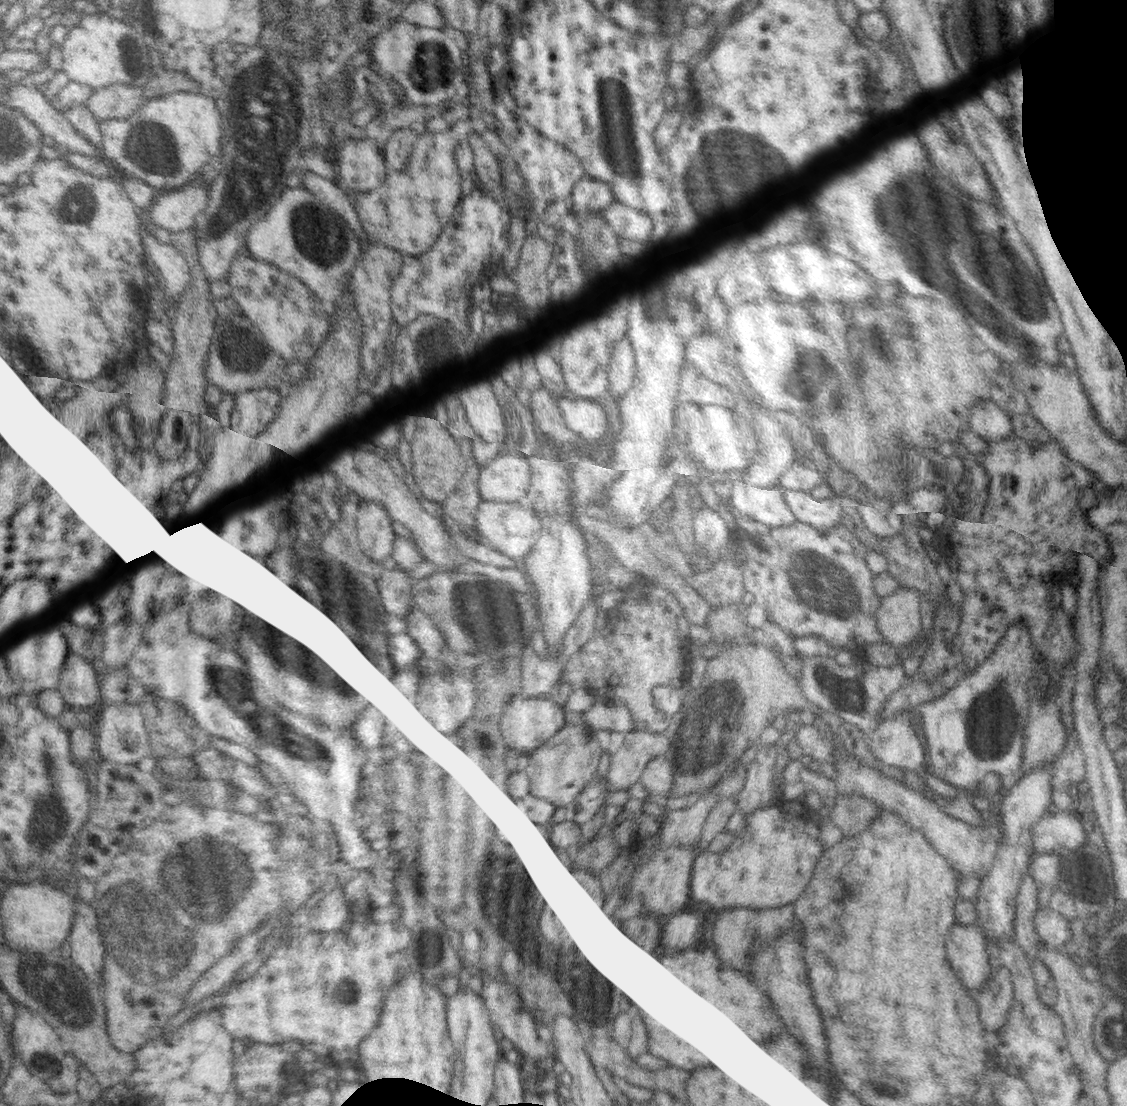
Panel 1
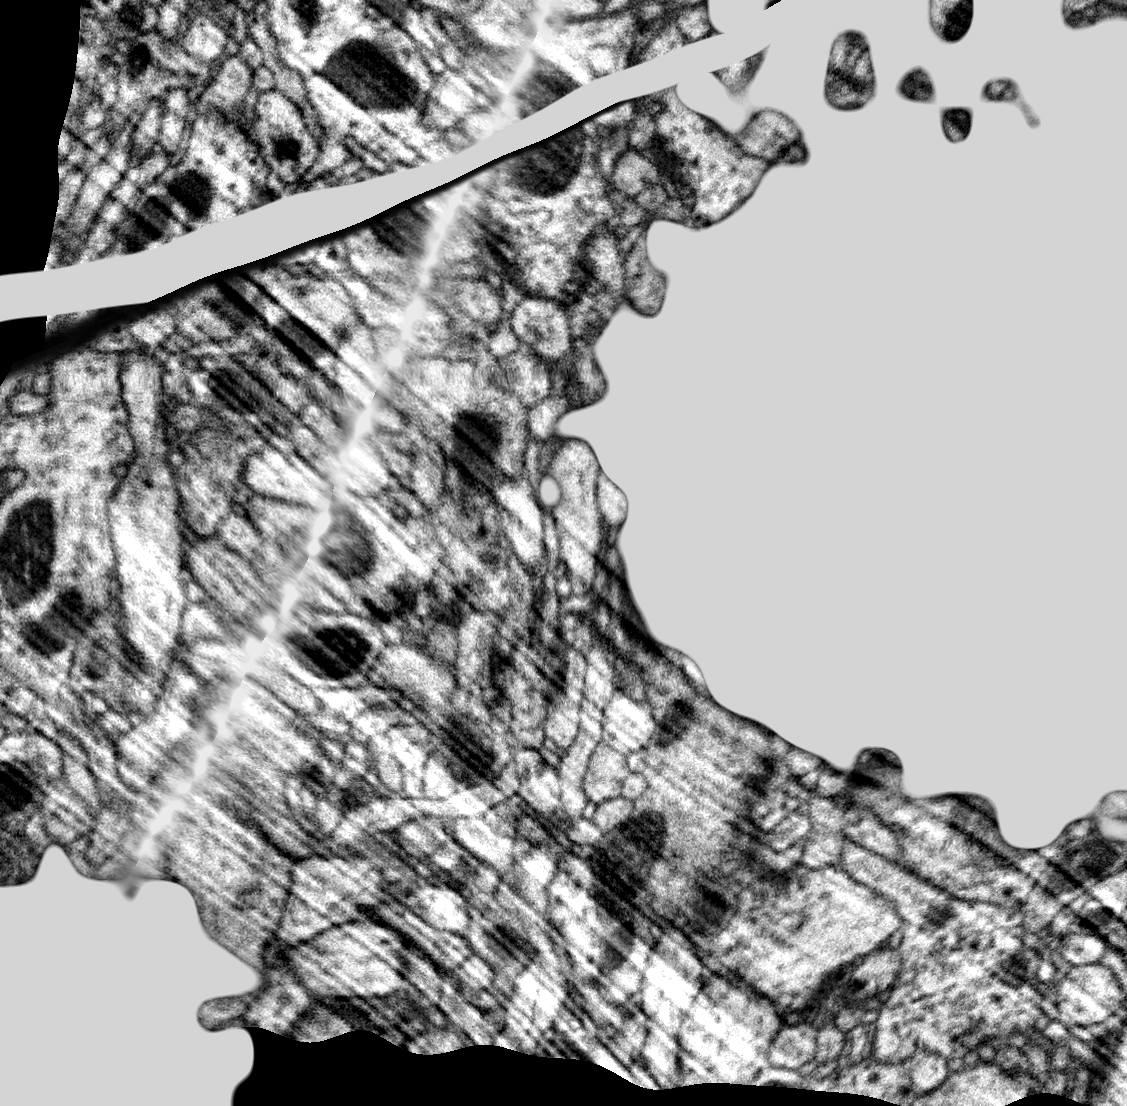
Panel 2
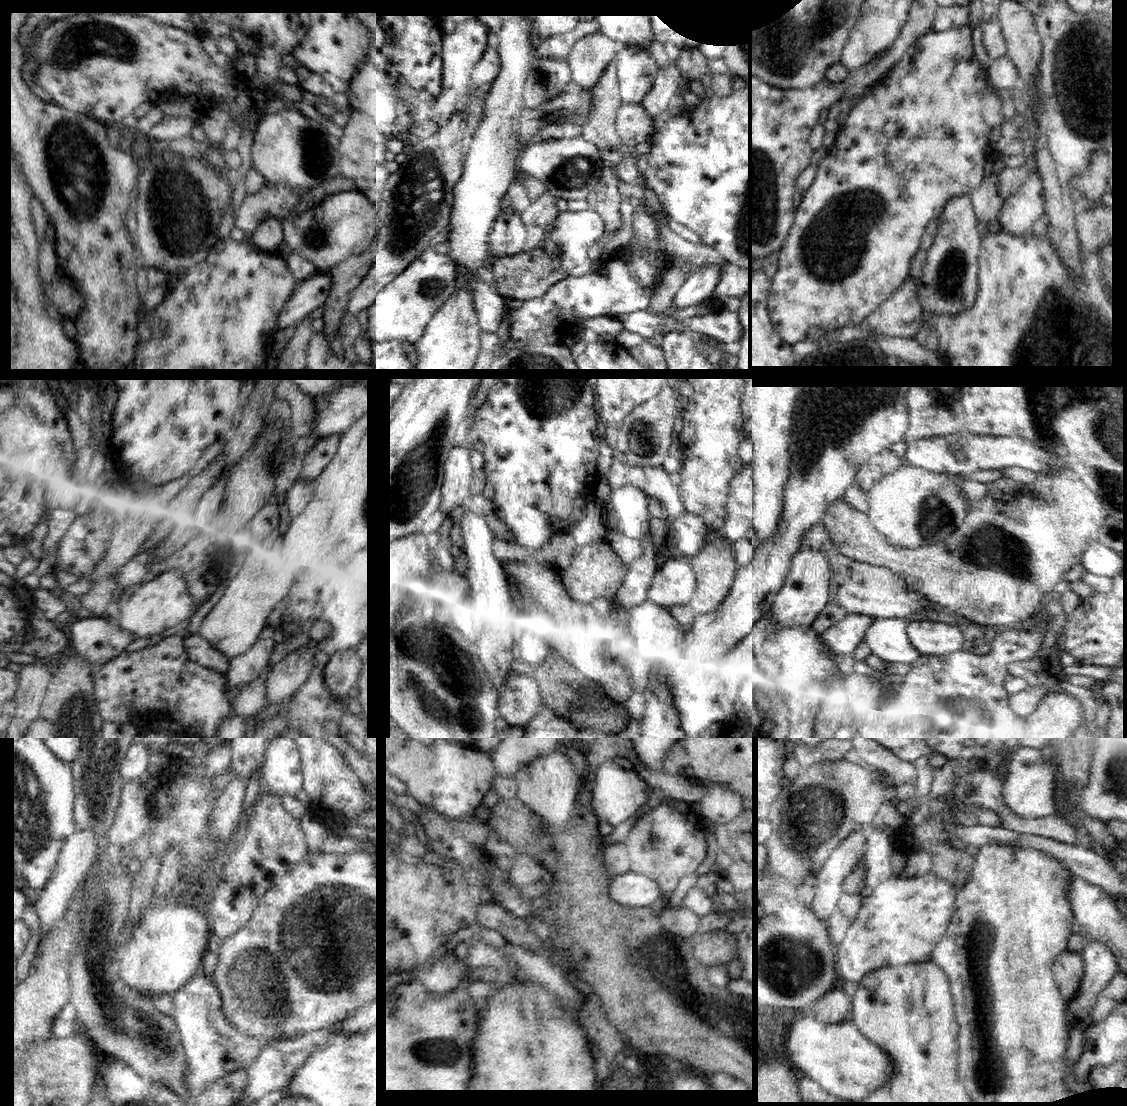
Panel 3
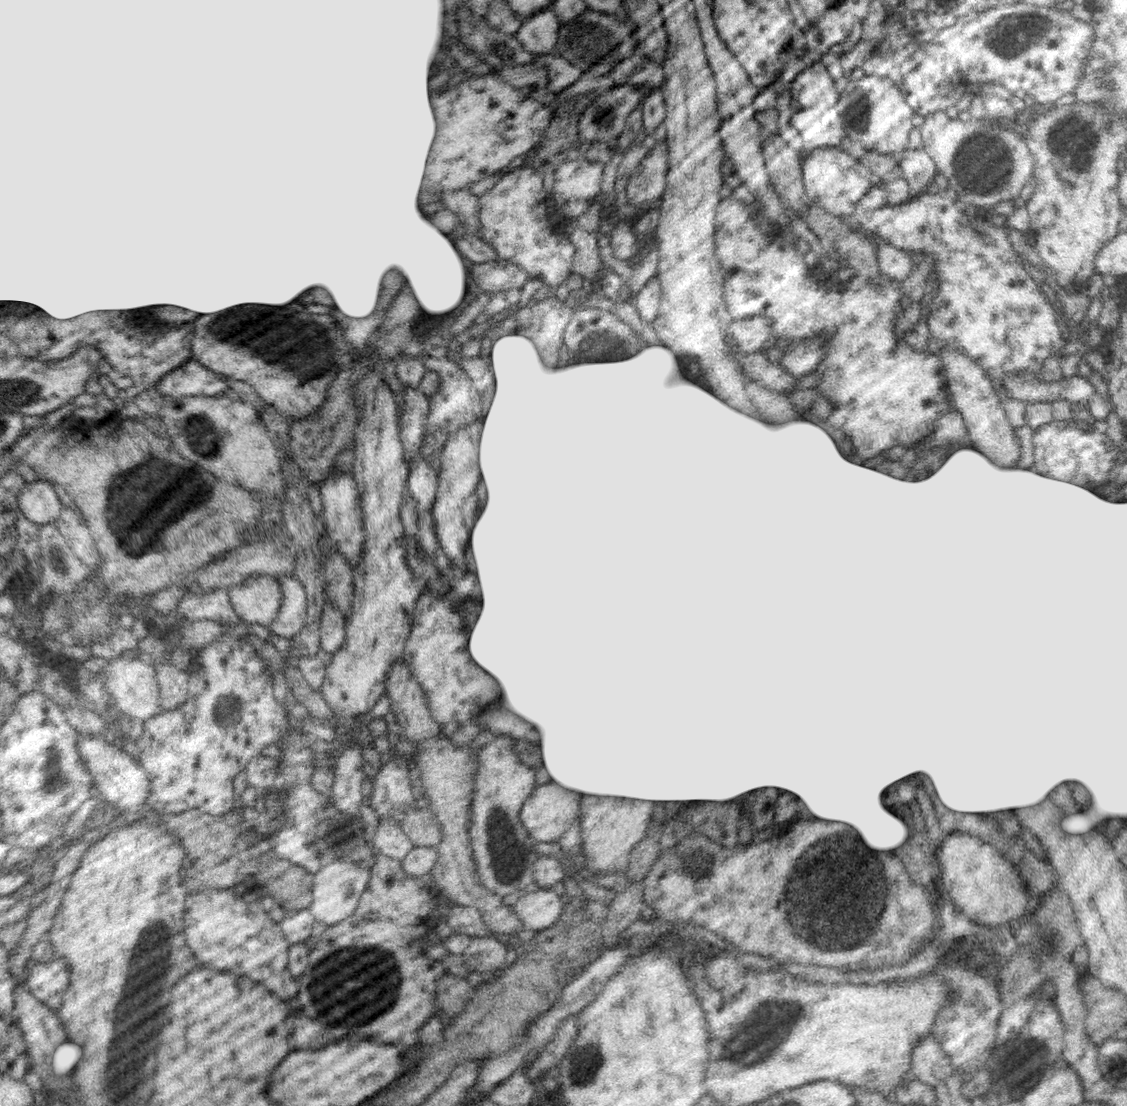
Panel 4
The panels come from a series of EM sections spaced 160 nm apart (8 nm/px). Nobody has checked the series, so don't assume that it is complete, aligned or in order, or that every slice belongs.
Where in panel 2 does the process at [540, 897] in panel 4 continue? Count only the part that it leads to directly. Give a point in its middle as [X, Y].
[608, 816]

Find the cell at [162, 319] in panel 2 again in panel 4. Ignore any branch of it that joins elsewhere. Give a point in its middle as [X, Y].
[40, 503]

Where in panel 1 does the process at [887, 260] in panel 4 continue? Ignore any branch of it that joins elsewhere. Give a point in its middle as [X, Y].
[172, 211]

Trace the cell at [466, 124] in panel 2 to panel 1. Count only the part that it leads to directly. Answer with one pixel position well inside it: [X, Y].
[625, 222]

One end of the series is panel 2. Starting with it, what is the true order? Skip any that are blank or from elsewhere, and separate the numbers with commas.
2, 1, 3, 4

